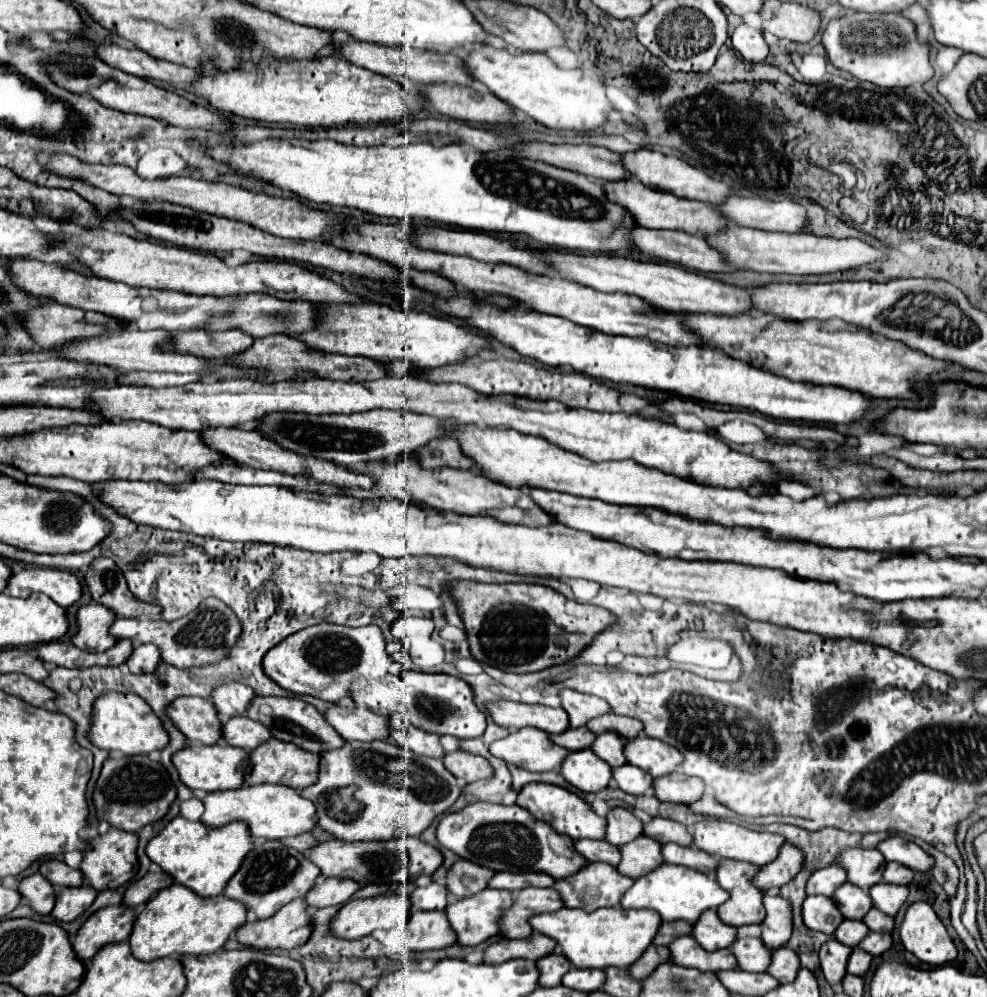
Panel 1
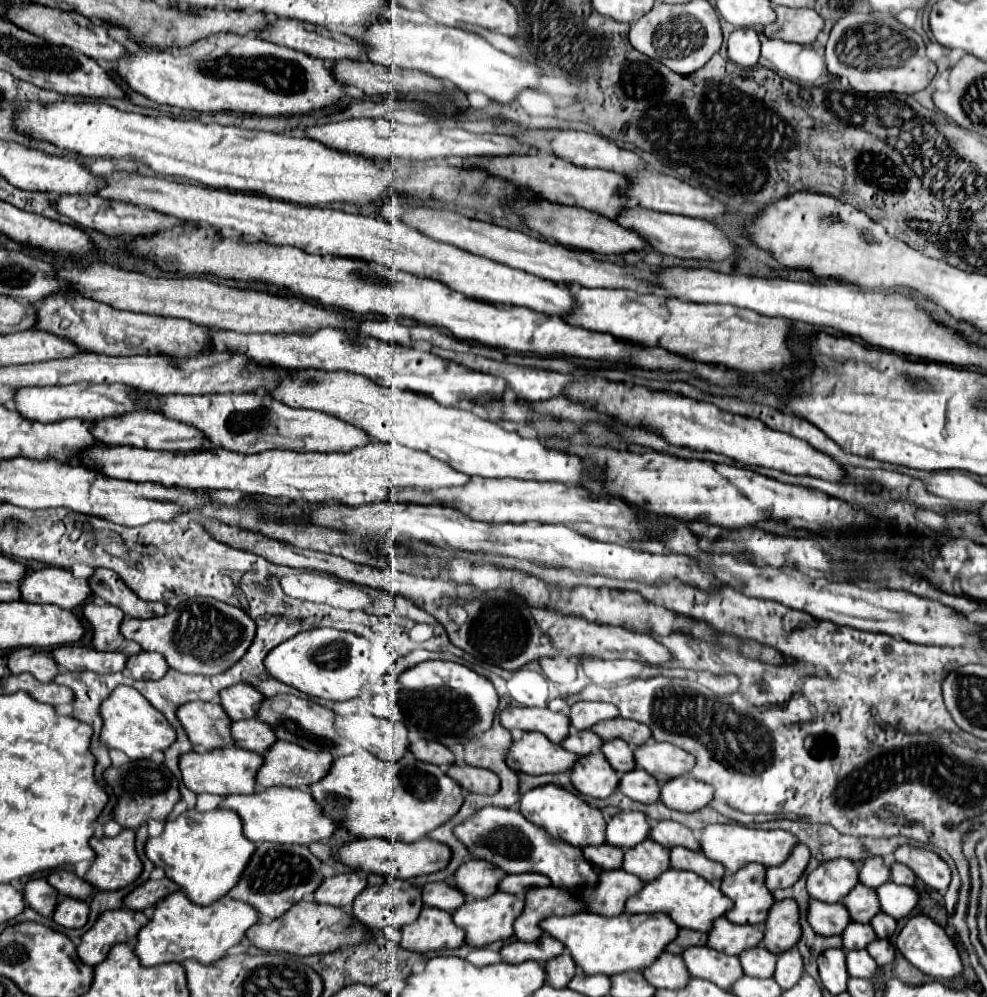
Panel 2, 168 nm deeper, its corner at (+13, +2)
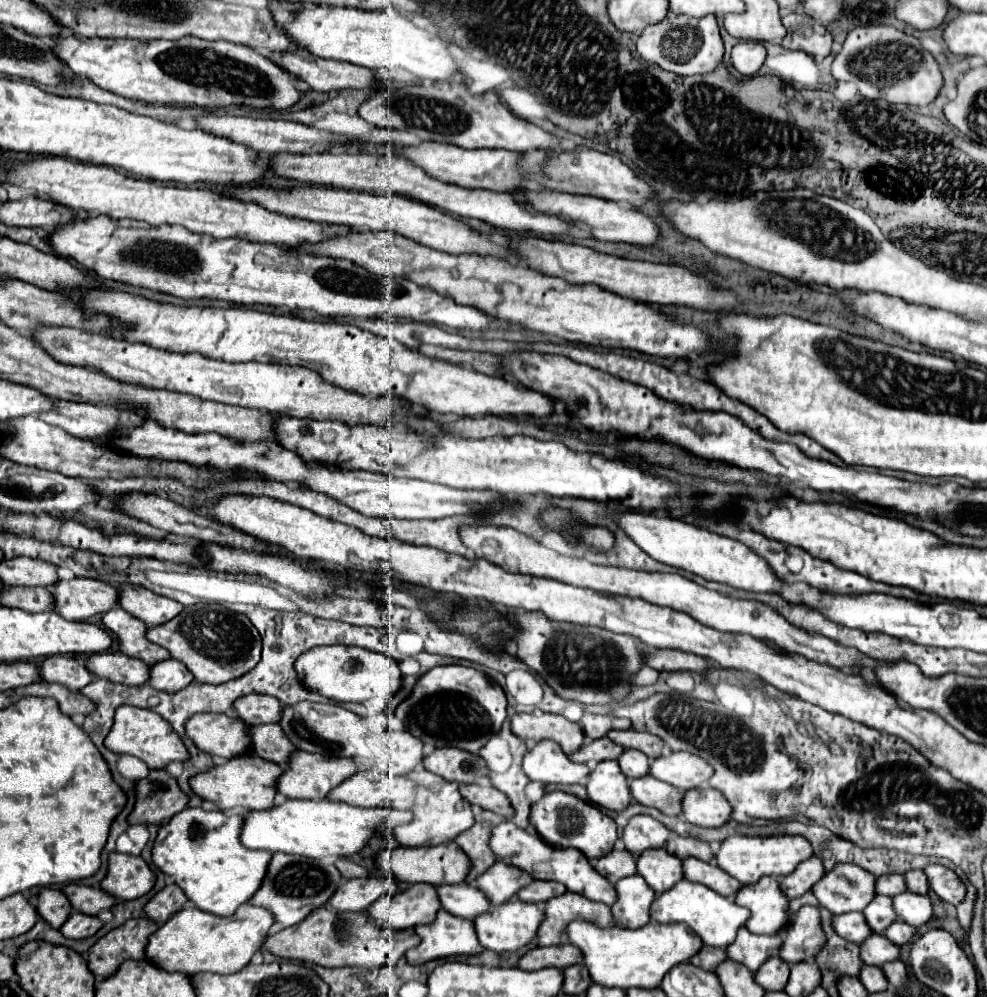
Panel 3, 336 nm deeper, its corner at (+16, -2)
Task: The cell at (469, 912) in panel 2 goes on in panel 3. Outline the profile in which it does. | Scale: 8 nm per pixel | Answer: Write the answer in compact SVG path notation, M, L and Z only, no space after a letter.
M512 898L506 904L494 906L490 908L490 912L478 916L474 920L474 926L478 940L484 948L494 952L516 952L534 940L542 920L544 920L544 904L526 904L518 898Z

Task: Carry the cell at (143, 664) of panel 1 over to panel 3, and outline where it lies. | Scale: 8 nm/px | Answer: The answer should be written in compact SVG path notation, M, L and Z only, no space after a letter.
M174 658L152 666L152 676L148 680L148 684L152 688L164 690L164 692L170 692L170 694L184 690L192 682L194 682L192 672L182 662L174 660Z

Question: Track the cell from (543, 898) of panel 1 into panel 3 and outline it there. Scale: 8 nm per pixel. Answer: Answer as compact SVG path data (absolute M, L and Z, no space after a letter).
M566 892L564 896L546 902L546 918L540 924L536 936L538 946L556 946L564 940L564 930L568 922L586 920L604 928L612 926L612 910L606 904L592 902L580 894Z

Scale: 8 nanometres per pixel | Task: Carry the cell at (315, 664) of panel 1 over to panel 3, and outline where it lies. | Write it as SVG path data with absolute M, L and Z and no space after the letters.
M320 646L308 650L300 660L296 660L296 672L308 688L318 690L322 696L336 702L366 702L370 698L390 698L402 688L402 674L396 660L364 650L364 648L344 648L344 646Z

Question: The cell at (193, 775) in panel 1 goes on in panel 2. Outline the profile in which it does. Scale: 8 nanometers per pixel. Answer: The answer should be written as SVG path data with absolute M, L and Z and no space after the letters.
M231 746L231 748L215 748L209 752L187 752L179 758L179 770L183 776L183 784L195 792L209 792L217 796L227 794L251 794L255 792L255 772L261 768L263 756Z

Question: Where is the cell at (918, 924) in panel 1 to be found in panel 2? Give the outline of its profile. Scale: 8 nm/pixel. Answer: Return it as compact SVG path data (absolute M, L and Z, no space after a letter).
M913 914L907 918L905 926L901 928L901 932L895 938L895 946L899 948L899 952L921 972L925 972L927 976L931 976L933 980L955 980L961 976L963 966L957 954L957 948L953 946L951 938L945 934L945 930L941 926L937 926L929 916L925 914Z

